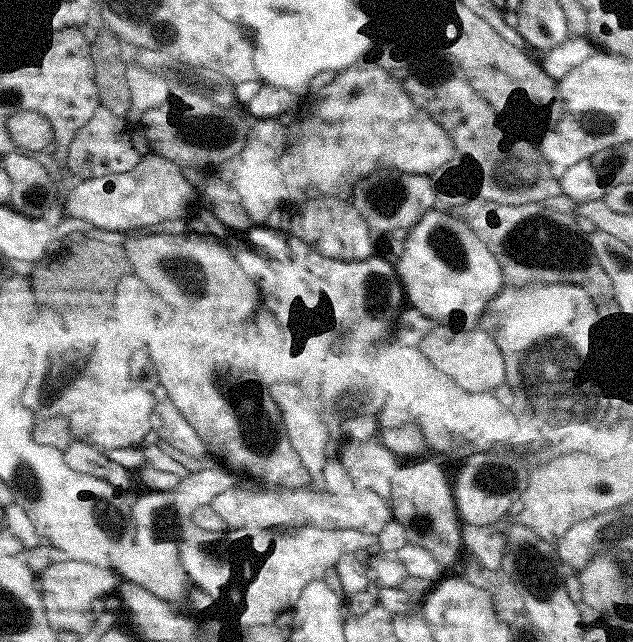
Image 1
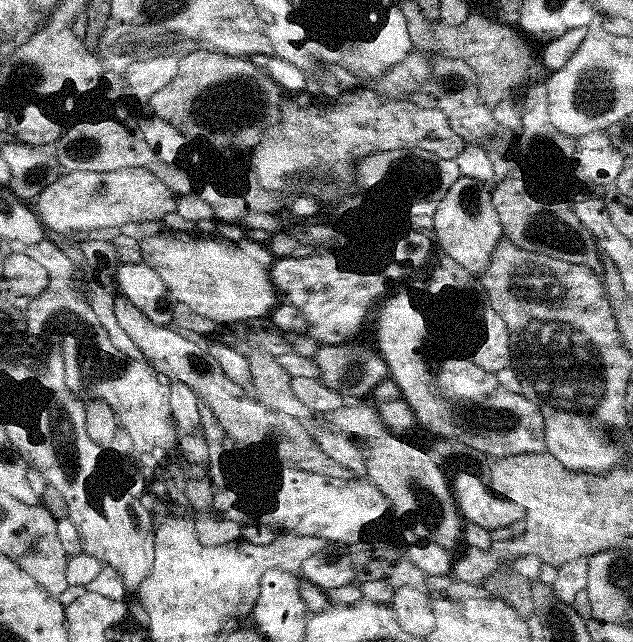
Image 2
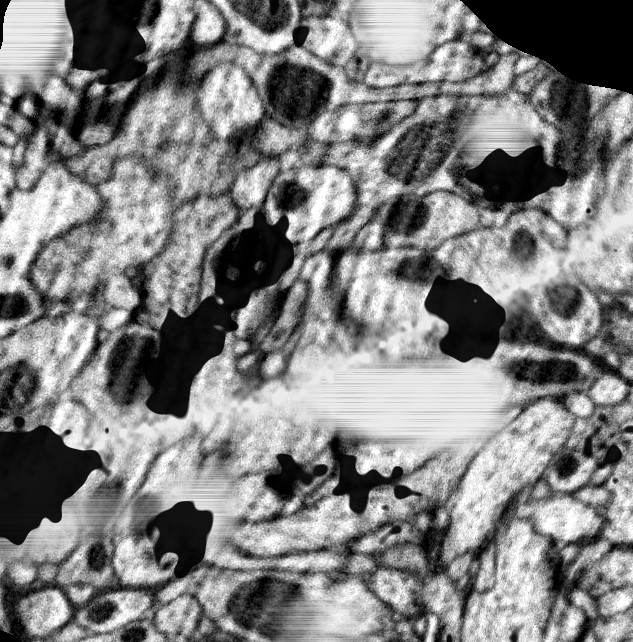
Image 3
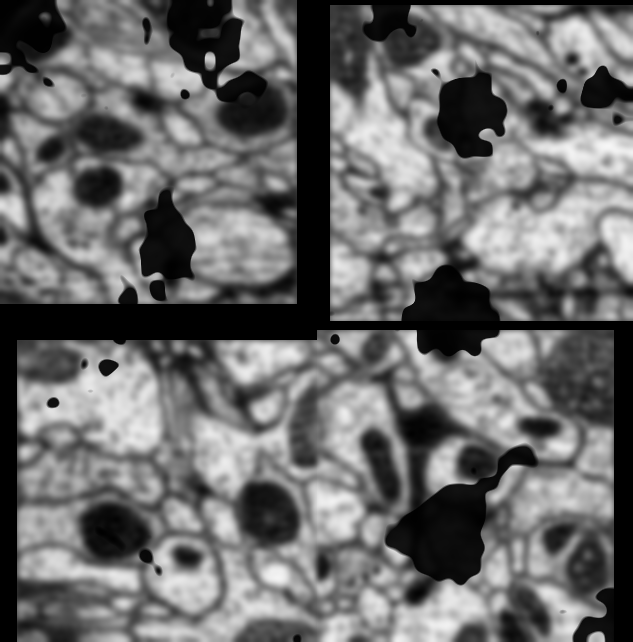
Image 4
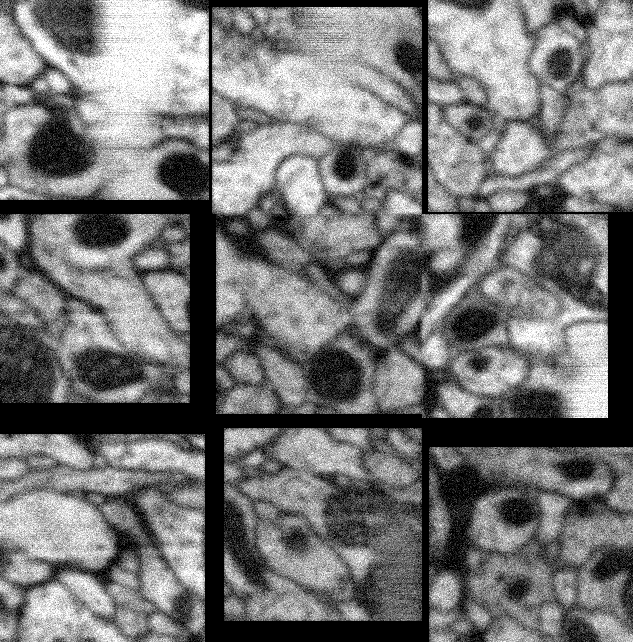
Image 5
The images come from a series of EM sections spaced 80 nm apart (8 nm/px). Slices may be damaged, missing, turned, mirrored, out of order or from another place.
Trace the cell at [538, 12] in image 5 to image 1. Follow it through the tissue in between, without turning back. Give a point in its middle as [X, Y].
[57, 431]

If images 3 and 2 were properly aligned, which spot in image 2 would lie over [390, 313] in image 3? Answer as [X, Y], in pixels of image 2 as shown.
[383, 332]

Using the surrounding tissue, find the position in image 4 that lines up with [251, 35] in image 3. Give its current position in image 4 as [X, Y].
[278, 449]

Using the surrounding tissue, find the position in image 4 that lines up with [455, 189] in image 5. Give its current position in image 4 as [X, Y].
[356, 248]

